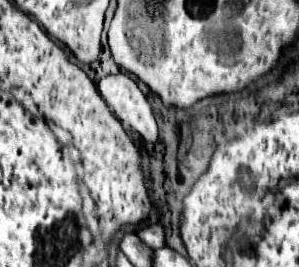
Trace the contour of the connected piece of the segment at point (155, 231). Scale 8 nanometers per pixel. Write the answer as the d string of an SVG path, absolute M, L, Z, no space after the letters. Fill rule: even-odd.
M146 225L138 229L138 237L152 249L160 249L166 245L166 237L164 237L164 227L162 225Z

